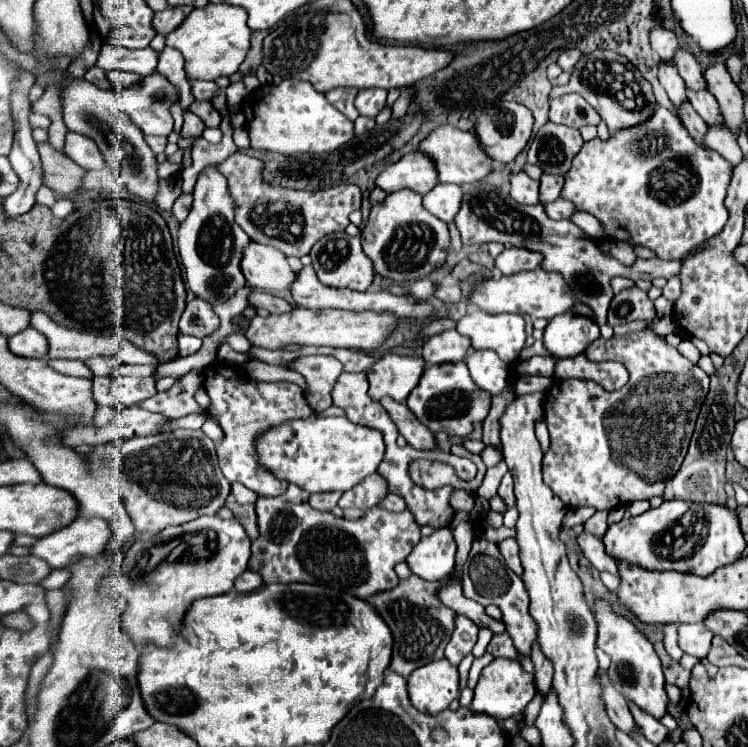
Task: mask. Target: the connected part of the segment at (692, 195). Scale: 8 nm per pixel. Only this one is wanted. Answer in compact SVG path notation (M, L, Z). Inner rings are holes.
M658 109L644 127L632 127L632 131L620 131L608 141L586 141L580 155L572 161L572 169L566 175L562 199L576 205L578 211L588 211L598 217L610 239L628 241L630 245L642 245L652 249L660 259L680 259L702 241L718 235L726 221L728 209L724 207L726 189L732 179L732 165L714 149L700 147L680 123L678 115L668 109ZM678 159L670 169L668 161Z

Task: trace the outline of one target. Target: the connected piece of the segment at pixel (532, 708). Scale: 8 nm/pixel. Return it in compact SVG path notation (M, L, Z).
M536 691L536 695L524 710L524 717L525 717L524 721L526 725L528 726L534 725L534 721L539 715L543 702L544 702L544 697L539 691Z

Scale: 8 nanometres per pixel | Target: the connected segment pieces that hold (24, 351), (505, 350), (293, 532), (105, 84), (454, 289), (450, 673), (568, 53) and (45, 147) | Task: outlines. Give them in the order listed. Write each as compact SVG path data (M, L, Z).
M28 327L8 339L8 349L18 357L42 359L48 355L48 339L40 335L34 327Z
M472 311L464 315L456 331L472 339L472 349L492 349L496 355L512 363L524 349L524 317L522 315L488 315L482 311Z
M290 485L280 497L260 497L256 501L260 537L252 541L248 567L260 571L264 583L316 583L348 591L358 599L392 589L398 583L394 565L404 561L422 537L412 513L390 513L372 507L362 519L350 521L312 509L308 497L306 491Z
M92 67L92 69L88 69L88 71L84 73L84 79L90 81L90 83L94 83L94 85L98 85L100 89L114 89L112 81L106 79L106 73L104 73L100 67Z
M436 285L434 297L440 301L452 301L452 303L462 301L462 293L458 285Z
M448 659L428 663L408 677L408 693L418 711L436 715L460 695L460 675Z
M566 49L566 51L562 51L558 56L557 63L560 67L562 67L562 71L572 71L574 69L574 65L578 63L578 59L580 59L582 53L579 49Z
M38 143L38 153L42 161L44 171L44 185L56 191L58 195L68 195L72 191L78 191L84 169L72 163L64 153L58 153L50 143Z

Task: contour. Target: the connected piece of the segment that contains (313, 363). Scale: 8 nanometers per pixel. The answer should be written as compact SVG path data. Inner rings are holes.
M300 357L288 363L290 371L306 379L306 401L314 413L322 413L332 405L332 389L342 373L342 363L334 357Z

